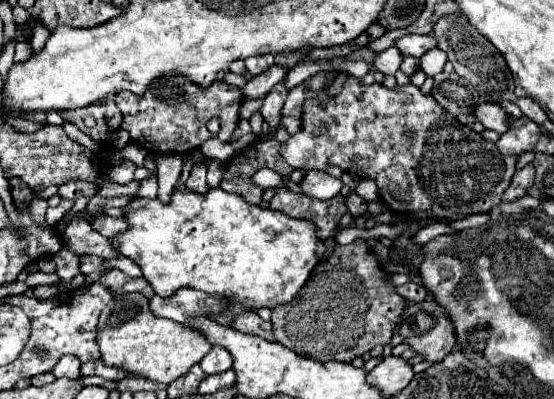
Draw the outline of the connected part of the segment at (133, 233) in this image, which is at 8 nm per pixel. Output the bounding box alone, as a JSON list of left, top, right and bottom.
[113,187,325,309]

